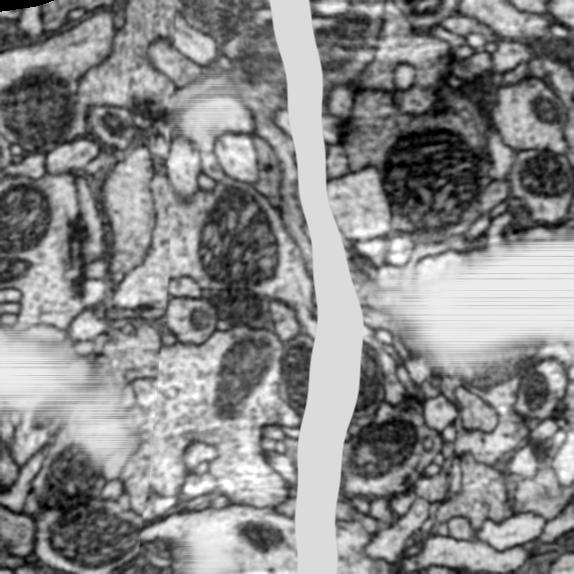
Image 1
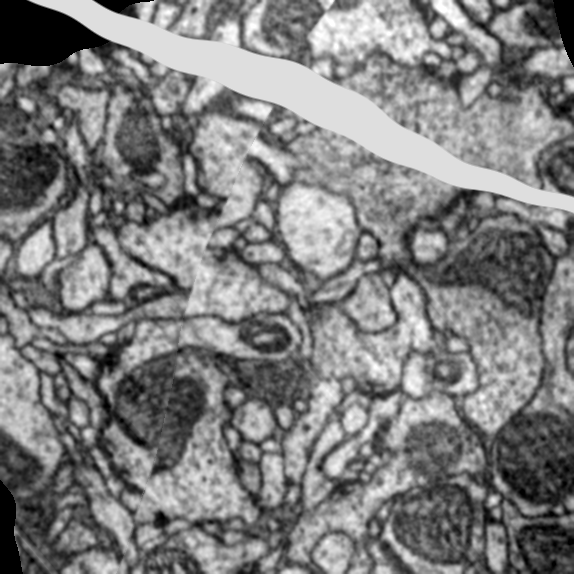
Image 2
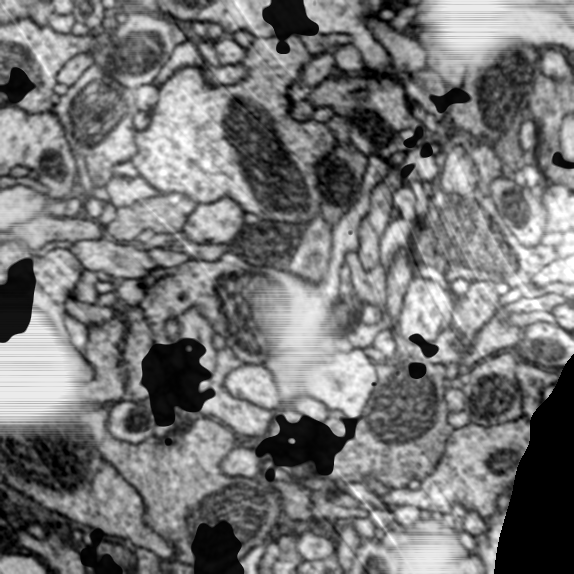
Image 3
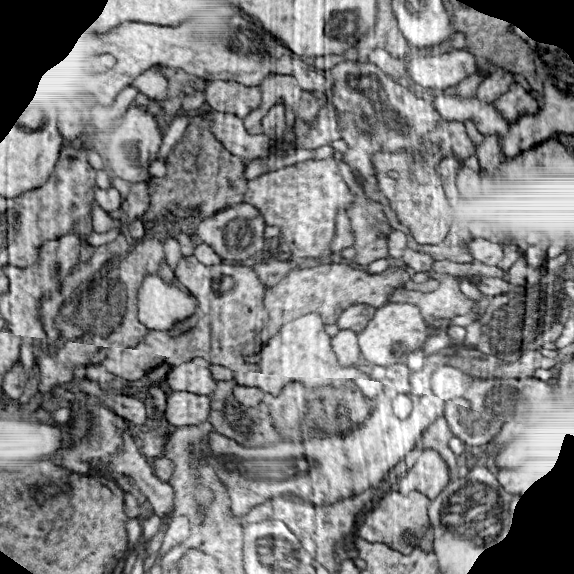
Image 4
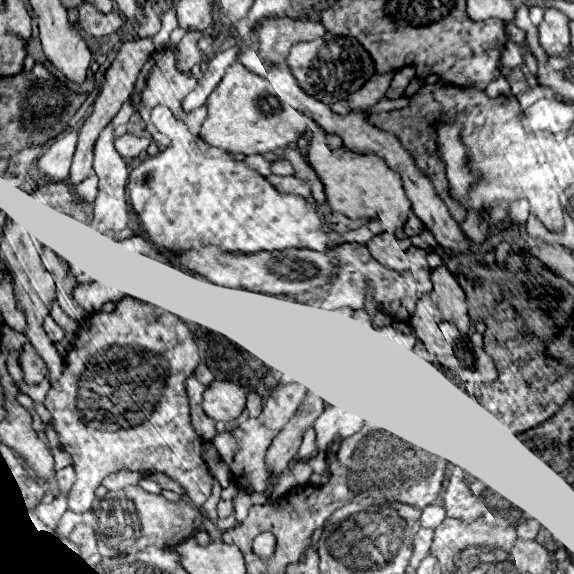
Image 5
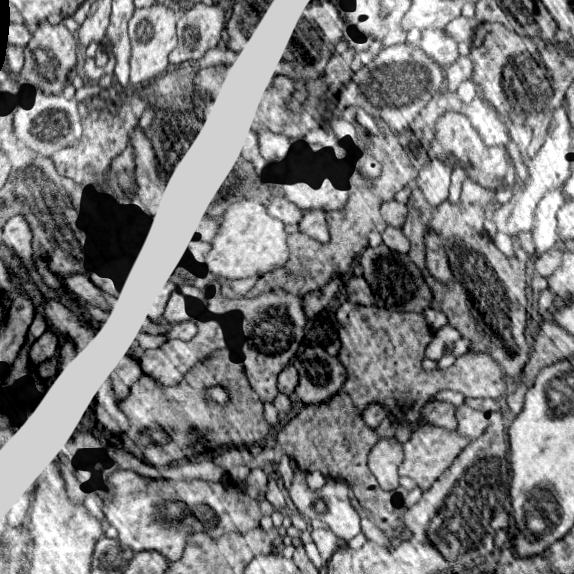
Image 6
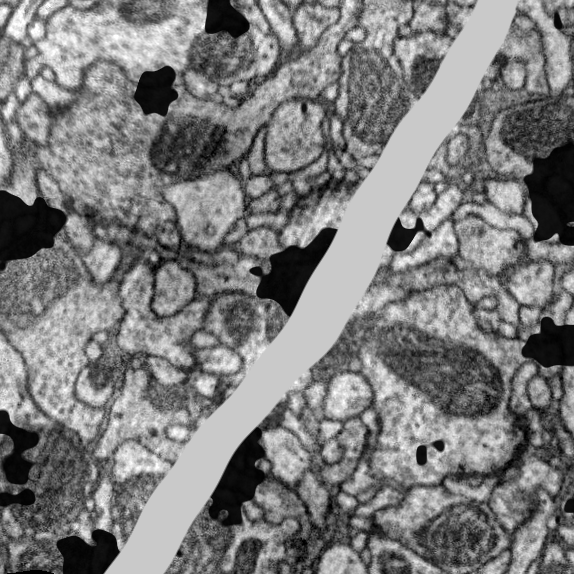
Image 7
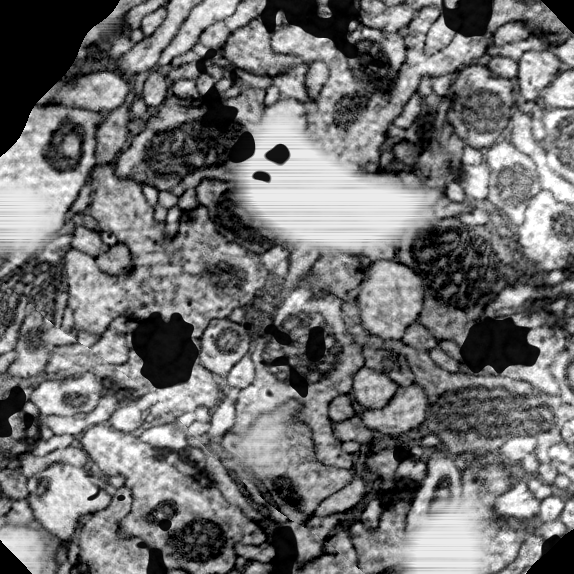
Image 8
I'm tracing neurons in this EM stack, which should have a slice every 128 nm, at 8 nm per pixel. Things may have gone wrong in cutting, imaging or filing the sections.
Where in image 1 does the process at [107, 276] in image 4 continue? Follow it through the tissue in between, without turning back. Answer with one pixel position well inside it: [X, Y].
[126, 198]

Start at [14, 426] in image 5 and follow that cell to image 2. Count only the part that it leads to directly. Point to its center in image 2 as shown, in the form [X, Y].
[111, 516]

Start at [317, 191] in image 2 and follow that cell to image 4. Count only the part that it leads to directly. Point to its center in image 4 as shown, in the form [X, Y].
[298, 354]

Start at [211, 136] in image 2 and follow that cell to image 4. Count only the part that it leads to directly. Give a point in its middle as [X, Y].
[397, 328]

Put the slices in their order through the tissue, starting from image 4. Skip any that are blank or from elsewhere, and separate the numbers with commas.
4, 6, 8, 1, 3, 7, 2, 5

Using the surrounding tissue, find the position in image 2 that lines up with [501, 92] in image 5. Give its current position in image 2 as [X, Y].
[433, 64]

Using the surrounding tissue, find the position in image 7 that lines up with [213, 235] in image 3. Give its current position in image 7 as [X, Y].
[325, 393]

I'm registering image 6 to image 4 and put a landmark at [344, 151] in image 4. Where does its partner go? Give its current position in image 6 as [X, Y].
[440, 345]

